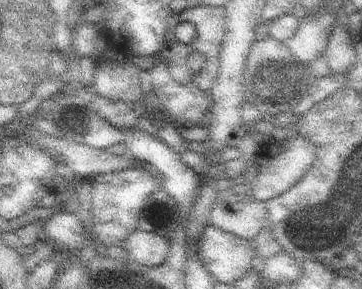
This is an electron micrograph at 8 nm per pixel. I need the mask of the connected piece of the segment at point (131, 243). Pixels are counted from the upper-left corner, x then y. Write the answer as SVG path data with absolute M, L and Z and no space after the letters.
M136 229L122 249L130 255L130 261L142 267L158 267L164 265L170 255L170 239Z

